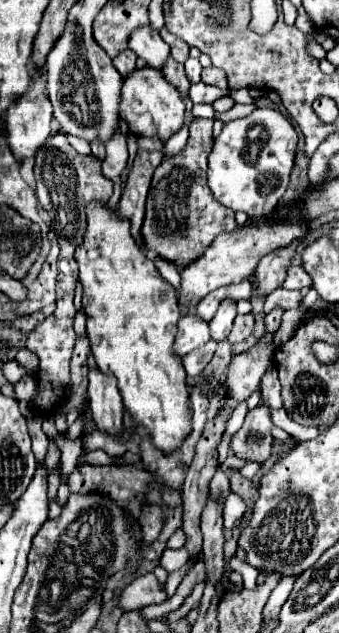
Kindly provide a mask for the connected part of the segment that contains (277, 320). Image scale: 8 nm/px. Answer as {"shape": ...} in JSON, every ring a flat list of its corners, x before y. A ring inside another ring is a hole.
{"shape":[[273,309,269,315,265,315,265,331,267,333,275,333,281,325,281,315,283,315,283,309]]}

